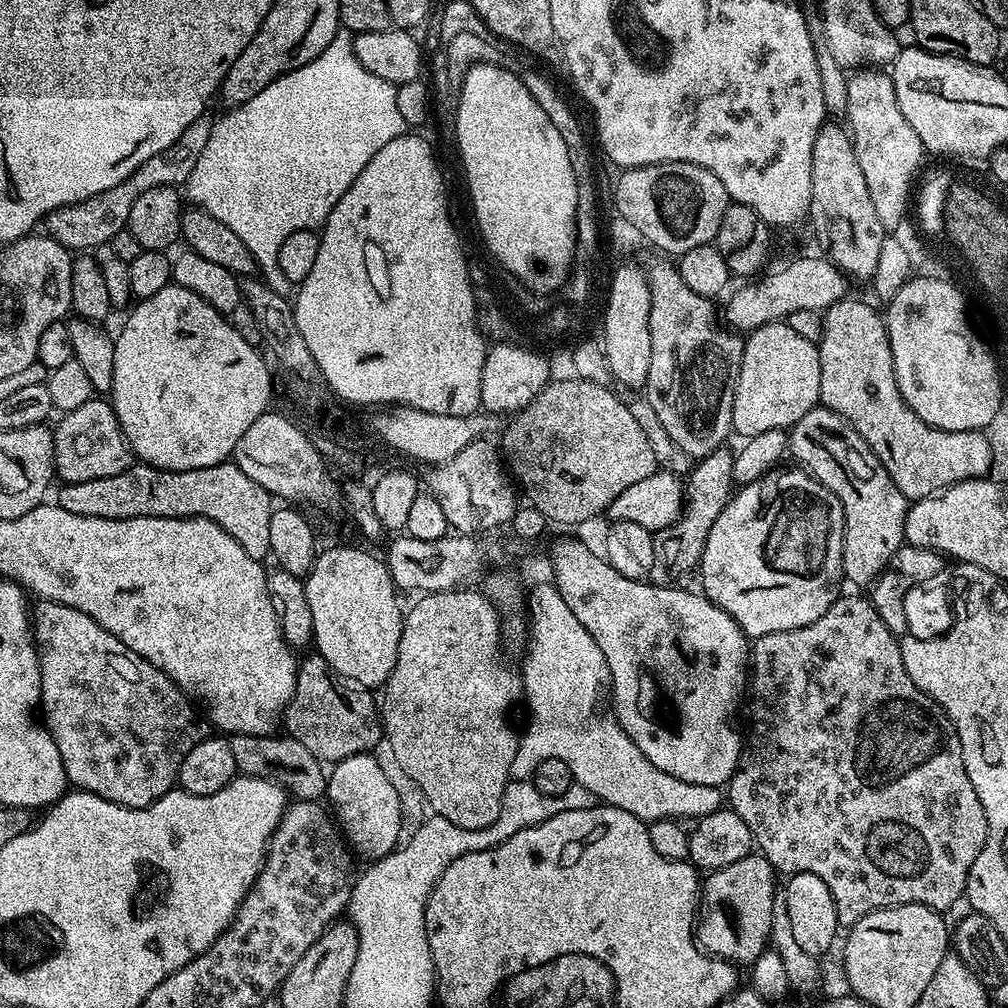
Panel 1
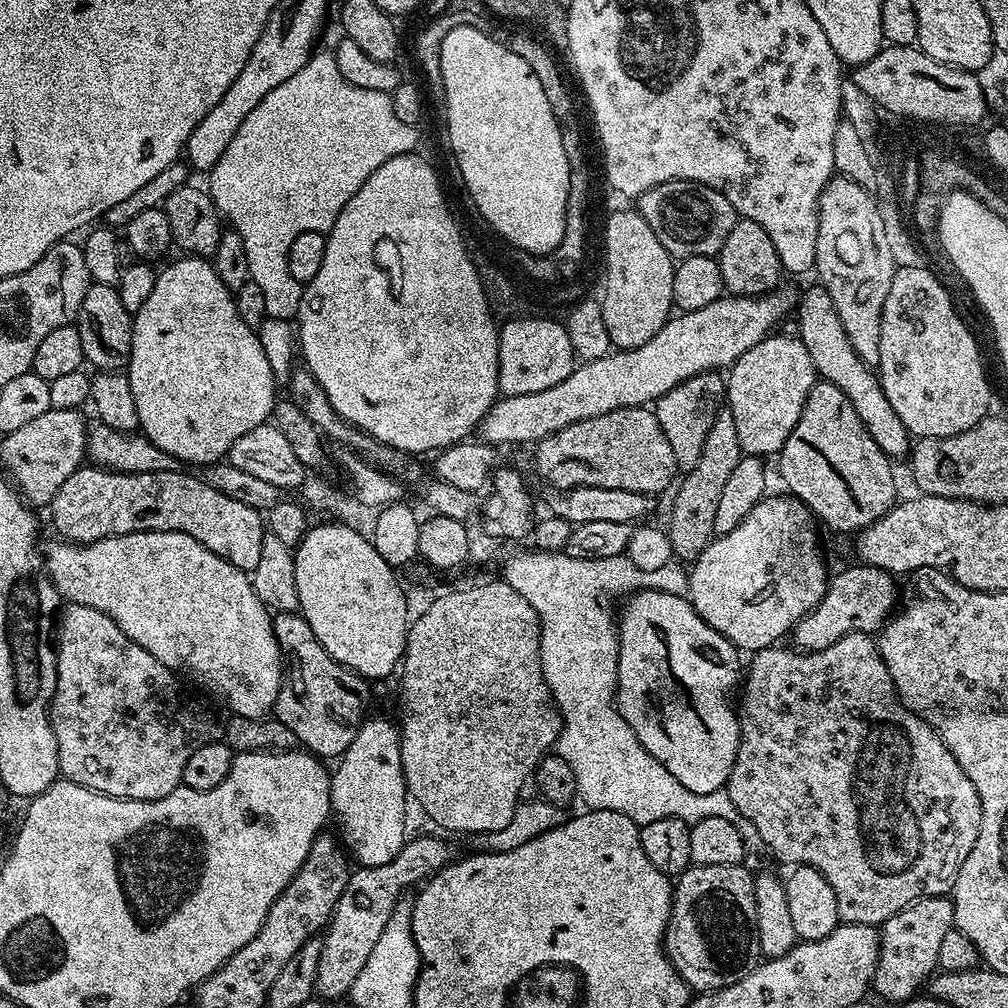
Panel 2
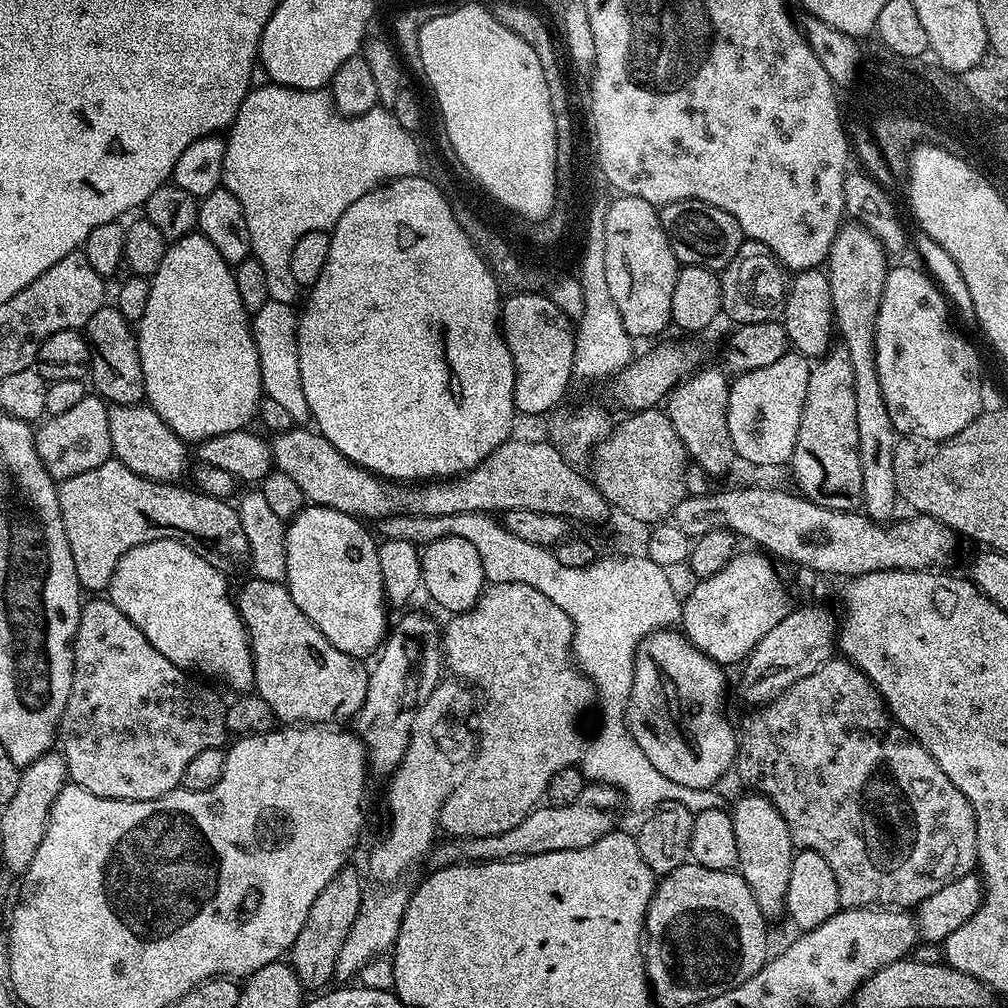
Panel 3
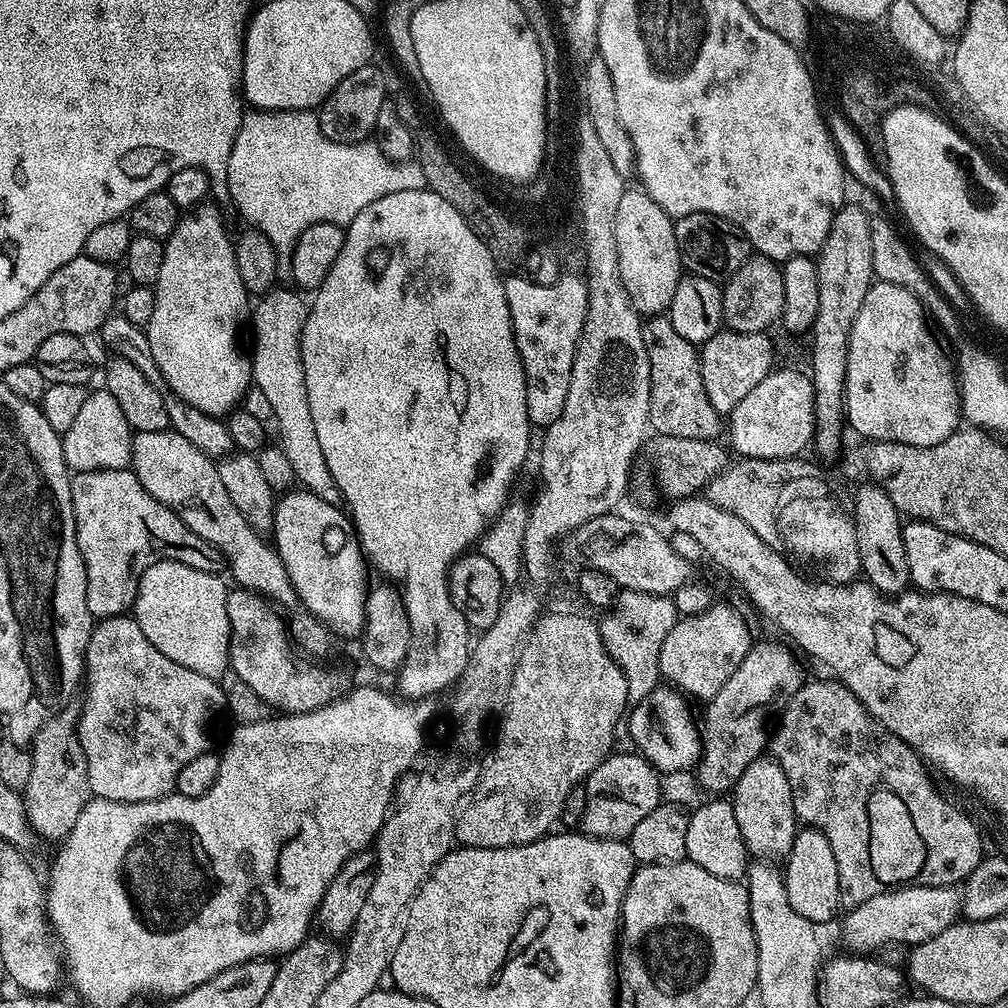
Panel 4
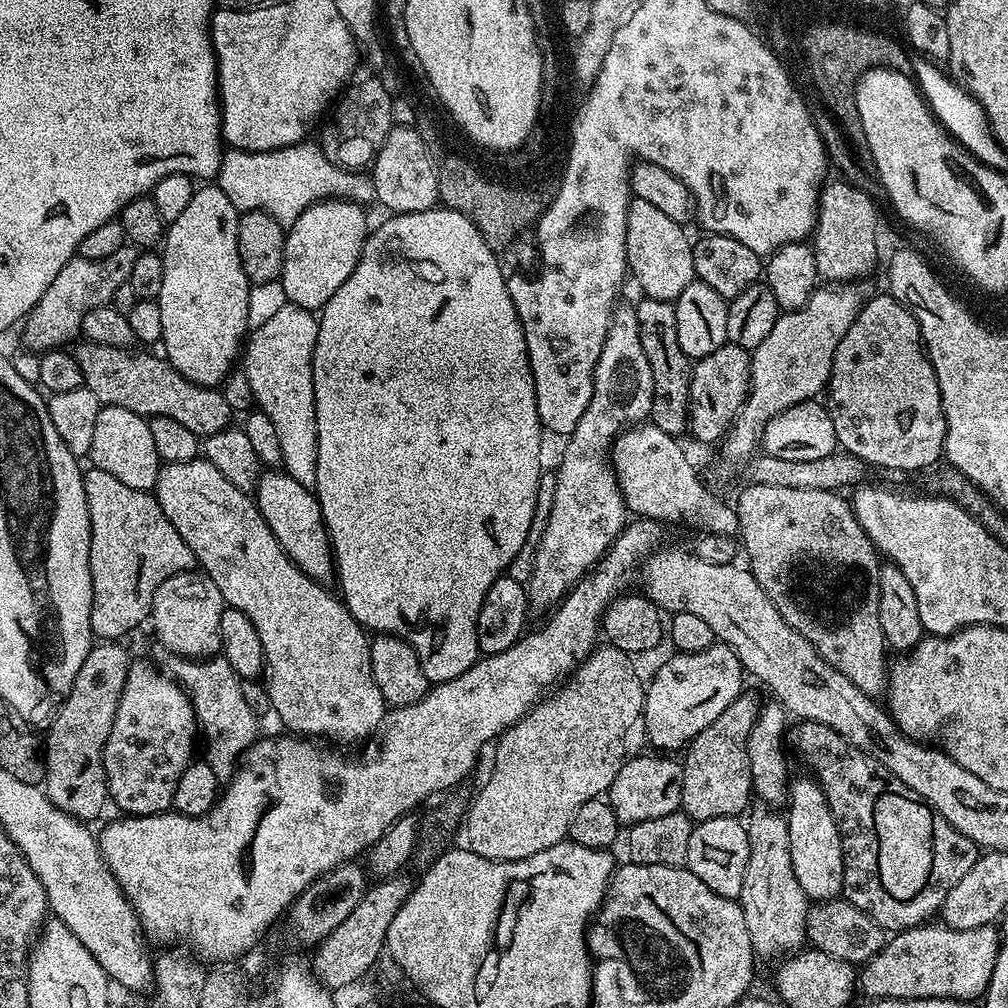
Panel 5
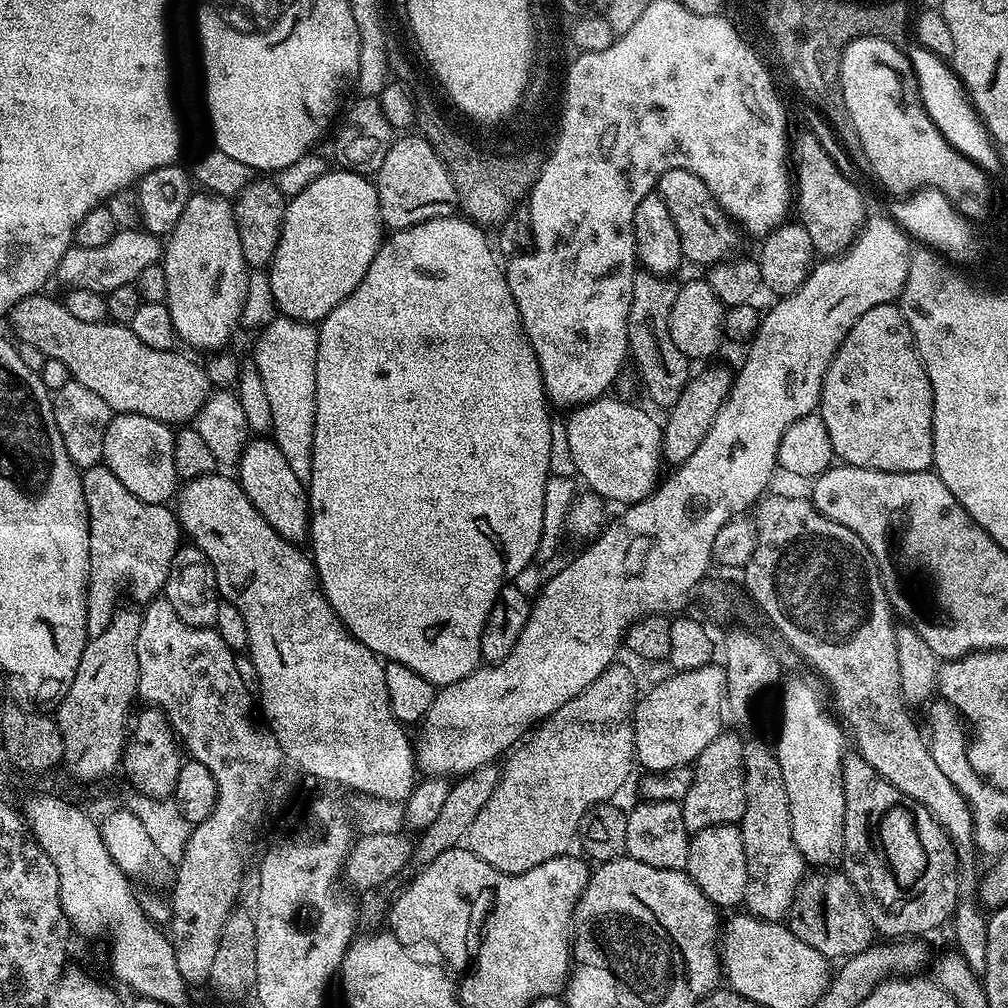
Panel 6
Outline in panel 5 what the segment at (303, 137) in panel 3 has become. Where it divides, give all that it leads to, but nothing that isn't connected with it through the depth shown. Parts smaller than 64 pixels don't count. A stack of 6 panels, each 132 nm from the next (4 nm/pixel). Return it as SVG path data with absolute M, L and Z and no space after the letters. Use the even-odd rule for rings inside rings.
M301 142L269 152L243 152L241 148L225 151L220 164L218 186L240 212L259 208L285 226L292 225L311 204L339 198L361 206L375 197L376 188L363 171L341 168L330 162L315 143Z

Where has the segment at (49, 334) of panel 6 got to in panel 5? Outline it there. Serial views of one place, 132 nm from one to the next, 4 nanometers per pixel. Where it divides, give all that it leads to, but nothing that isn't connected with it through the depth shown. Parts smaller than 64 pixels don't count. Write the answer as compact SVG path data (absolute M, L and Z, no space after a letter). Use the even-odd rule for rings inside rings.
M84 342L81 345L80 349L75 349L74 355L78 366L82 366L84 387L94 390L94 398L98 398L101 405L122 406L145 418L169 416L174 418L174 422L182 422L182 426L186 426L186 430L190 430L197 438L213 436L233 423L234 413L219 387L195 384L193 380L182 375L163 355L157 354L155 356L152 353L155 351L152 350L131 352L133 349L128 346L119 348L118 346L106 346L91 342Z

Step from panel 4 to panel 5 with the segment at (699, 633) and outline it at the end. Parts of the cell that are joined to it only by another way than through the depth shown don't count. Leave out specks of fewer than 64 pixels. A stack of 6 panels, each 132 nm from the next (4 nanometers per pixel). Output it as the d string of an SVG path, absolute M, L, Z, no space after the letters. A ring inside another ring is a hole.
M719 642L711 644L701 652L676 652L652 676L652 685L647 685L644 693L644 710L642 725L648 731L648 740L653 749L663 750L665 753L675 753L675 748L683 749L692 743L692 740L730 702L734 702L740 695L740 688L746 681L743 664L730 650Z

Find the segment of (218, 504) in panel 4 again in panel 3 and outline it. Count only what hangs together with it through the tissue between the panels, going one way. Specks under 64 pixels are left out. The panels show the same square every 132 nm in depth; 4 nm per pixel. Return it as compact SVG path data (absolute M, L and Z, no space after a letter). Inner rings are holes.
M118 404L109 407L108 417L113 457L121 460L130 470L134 470L134 474L151 480L176 482L181 479L179 476L184 471L184 475L189 471L189 445L180 440L178 434L174 434L170 426L166 426L166 422L162 422L162 418L158 418L158 414L151 408Z

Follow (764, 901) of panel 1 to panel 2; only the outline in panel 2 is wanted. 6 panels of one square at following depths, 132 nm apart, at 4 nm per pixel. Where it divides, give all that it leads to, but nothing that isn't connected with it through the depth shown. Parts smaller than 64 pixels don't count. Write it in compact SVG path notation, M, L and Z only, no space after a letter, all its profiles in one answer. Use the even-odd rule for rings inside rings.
M698 864L681 872L674 884L664 950L680 969L689 989L700 994L736 984L755 970L762 957L758 947L753 869L744 864Z

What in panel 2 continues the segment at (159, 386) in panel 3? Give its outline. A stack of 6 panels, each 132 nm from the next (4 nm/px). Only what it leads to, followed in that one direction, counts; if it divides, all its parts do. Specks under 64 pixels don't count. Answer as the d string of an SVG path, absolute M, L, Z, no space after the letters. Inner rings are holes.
M184 254L179 258L181 260L176 260L173 264L166 265L164 269L161 267L157 271L154 291L150 294L150 298L146 298L146 302L142 302L140 309L133 315L132 349L128 355L126 375L130 382L130 394L134 394L134 406L140 423L139 431L142 435L150 442L154 442L154 446L158 446L158 450L166 450L166 454L170 454L175 460L179 460L185 465L211 466L223 461L231 453L234 442L238 442L238 438L242 438L242 434L250 434L250 430L254 430L254 426L269 423L272 408L278 399L278 393L276 393L278 382L270 370L270 362L266 362L266 353L262 350L262 342L257 329L246 326L246 322L242 322L242 314L238 314L236 297L224 285L222 278L218 278L211 259L191 254Z

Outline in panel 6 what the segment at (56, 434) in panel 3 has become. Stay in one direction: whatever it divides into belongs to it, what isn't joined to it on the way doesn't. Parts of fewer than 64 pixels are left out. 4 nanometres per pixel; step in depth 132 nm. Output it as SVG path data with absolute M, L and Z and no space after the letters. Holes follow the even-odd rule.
M142 414L113 415L106 430L103 467L108 468L134 498L151 504L168 504L177 495L178 477L174 466L174 442L176 437L169 425L154 418L142 418Z

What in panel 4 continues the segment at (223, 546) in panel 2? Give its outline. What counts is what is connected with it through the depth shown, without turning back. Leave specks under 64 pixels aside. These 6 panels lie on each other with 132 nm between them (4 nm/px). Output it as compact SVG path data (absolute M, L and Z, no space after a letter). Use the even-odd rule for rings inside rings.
M128 468L75 473L72 505L78 550L86 566L86 606L97 621L125 615L136 603L138 574L159 560L177 560L203 572L225 571L224 555L162 506Z

